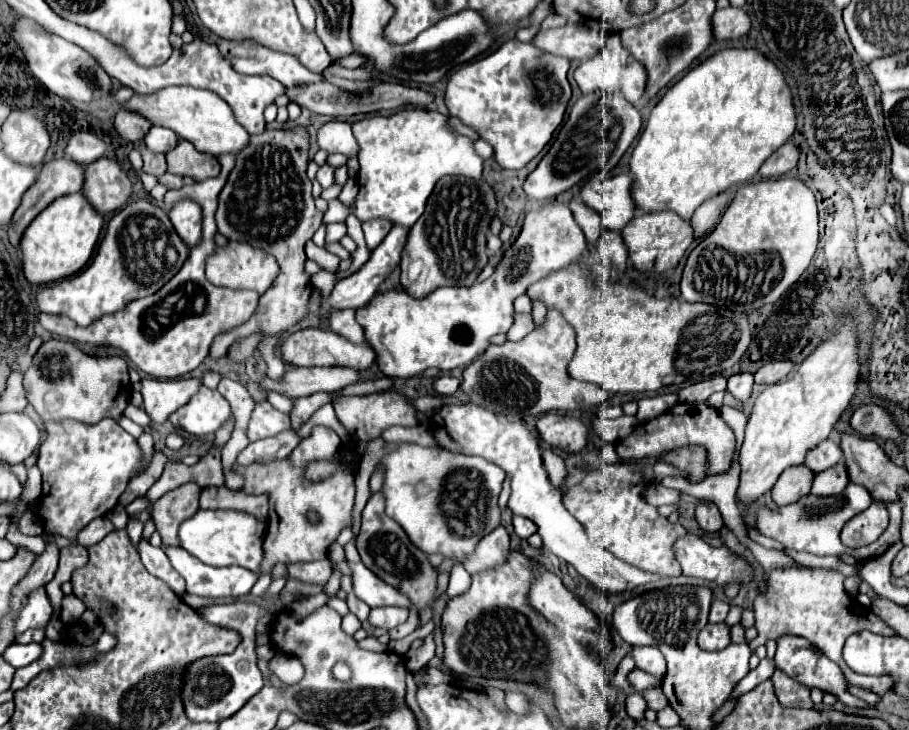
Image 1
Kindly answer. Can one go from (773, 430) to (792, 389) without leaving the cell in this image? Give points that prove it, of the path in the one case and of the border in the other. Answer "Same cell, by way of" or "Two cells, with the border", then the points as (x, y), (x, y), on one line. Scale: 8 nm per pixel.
Same cell, by way of (781, 408)

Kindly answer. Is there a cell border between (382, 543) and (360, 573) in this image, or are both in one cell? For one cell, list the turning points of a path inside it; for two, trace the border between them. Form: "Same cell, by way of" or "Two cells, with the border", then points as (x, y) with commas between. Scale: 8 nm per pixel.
Two cells, with the border (362, 562), (381, 580), (393, 585), (399, 592), (406, 594), (412, 602), (412, 609), (410, 609)

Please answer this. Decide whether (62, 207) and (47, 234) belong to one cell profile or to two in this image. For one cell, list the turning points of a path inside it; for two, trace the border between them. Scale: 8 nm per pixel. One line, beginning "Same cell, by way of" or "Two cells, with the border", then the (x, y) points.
Same cell, by way of (48, 219)

